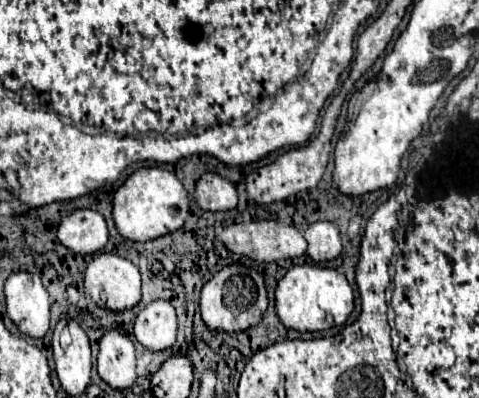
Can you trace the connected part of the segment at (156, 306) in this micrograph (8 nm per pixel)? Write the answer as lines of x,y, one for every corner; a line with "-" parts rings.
168,301
148,303
136,317
134,335
150,351
164,351
176,341
176,309

